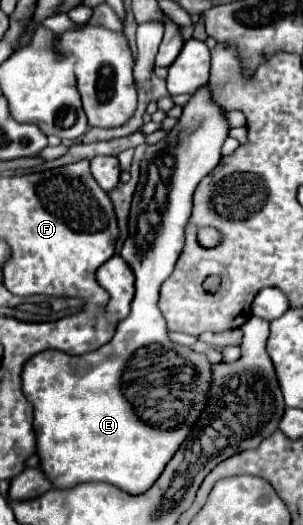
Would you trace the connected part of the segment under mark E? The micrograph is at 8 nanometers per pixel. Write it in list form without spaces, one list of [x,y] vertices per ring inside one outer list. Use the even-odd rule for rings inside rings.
[[[206,84],[192,94],[190,102],[184,106],[182,116],[168,132],[168,136],[144,150],[140,162],[140,180],[132,198],[128,218],[128,238],[120,250],[120,256],[134,272],[136,294],[132,300],[132,312],[118,324],[114,338],[100,350],[84,356],[68,356],[58,350],[46,350],[30,358],[24,366],[22,390],[34,406],[34,430],[40,468],[54,488],[72,488],[82,482],[108,482],[128,494],[144,494],[158,480],[158,476],[164,472],[164,466],[172,460],[176,450],[190,434],[190,426],[182,426],[180,430],[156,430],[146,422],[140,422],[132,406],[128,406],[128,400],[120,390],[120,382],[128,358],[132,358],[132,354],[140,346],[144,348],[150,344],[160,344],[168,346],[168,350],[176,350],[176,344],[172,344],[168,338],[166,320],[158,310],[158,294],[162,282],[172,274],[174,264],[184,248],[184,228],[192,214],[192,194],[200,180],[210,174],[220,162],[220,150],[224,140],[228,138],[228,128],[230,126],[224,116],[224,108],[214,102],[212,88],[210,84]]]

